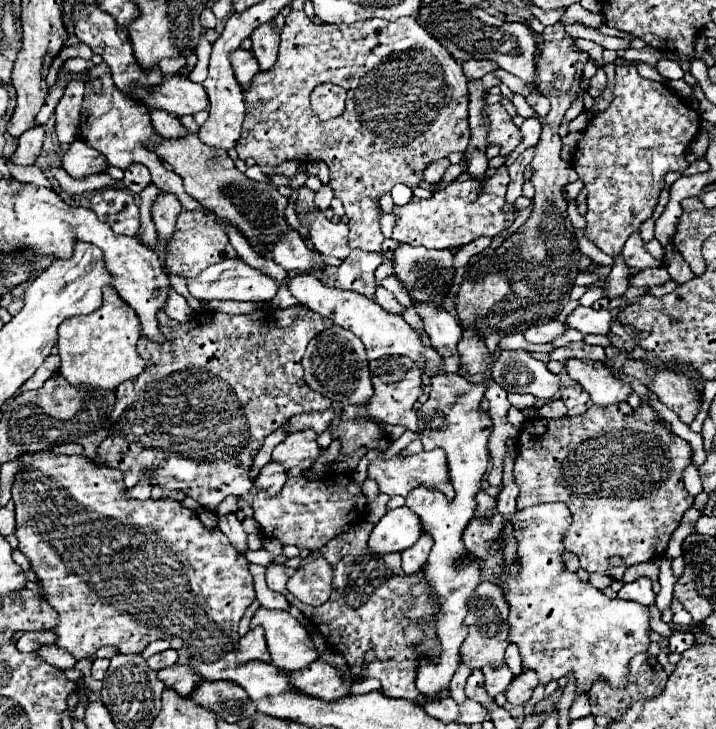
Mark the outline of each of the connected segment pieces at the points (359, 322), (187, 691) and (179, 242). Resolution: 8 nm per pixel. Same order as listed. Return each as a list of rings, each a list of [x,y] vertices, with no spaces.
[[[299,273],[295,277],[287,277],[285,287],[291,291],[291,295],[299,303],[307,305],[309,309],[317,311],[323,317],[329,317],[331,321],[345,327],[347,331],[353,331],[363,341],[369,361],[377,359],[381,355],[405,355],[413,361],[423,359],[425,361],[423,375],[427,375],[427,377],[435,377],[437,373],[443,371],[443,359],[441,359],[441,355],[437,353],[435,347],[423,345],[417,331],[413,331],[403,321],[401,315],[393,315],[389,311],[383,311],[383,307],[369,301],[365,295],[361,295],[357,291],[343,291],[343,289],[337,289],[337,287],[327,287],[311,273]]]
[[[173,665],[173,667],[161,669],[161,671],[157,671],[157,677],[161,683],[165,683],[165,687],[175,689],[181,697],[191,695],[193,687],[197,683],[201,683],[201,679],[197,679],[197,675],[191,675],[191,669],[183,667],[183,665]]]
[[[183,211],[177,219],[175,235],[171,243],[167,245],[167,257],[165,257],[165,271],[169,275],[179,277],[197,277],[203,269],[207,269],[213,263],[219,263],[227,257],[239,257],[235,249],[231,247],[225,231],[217,225],[221,219],[213,213],[199,213],[199,211]]]

